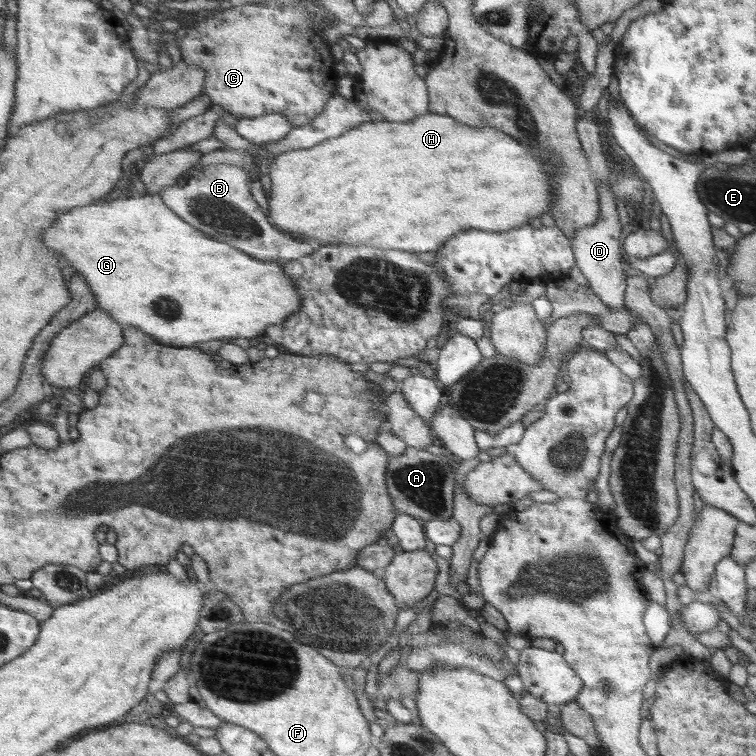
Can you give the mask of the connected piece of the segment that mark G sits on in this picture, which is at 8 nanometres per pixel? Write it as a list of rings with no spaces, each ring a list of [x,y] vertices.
[[[161,194],[135,197],[120,197],[112,202],[100,202],[94,206],[86,206],[86,208],[78,208],[74,212],[68,212],[66,216],[62,216],[52,228],[46,230],[44,234],[46,244],[54,250],[60,252],[70,266],[74,266],[78,272],[82,272],[88,280],[88,284],[92,287],[94,294],[97,296],[99,308],[103,308],[109,312],[117,322],[126,326],[140,327],[142,330],[155,336],[162,343],[170,346],[192,346],[197,342],[206,342],[206,340],[216,340],[216,338],[252,338],[252,336],[264,335],[266,327],[281,323],[286,317],[293,315],[294,311],[301,309],[301,296],[297,293],[298,285],[293,284],[293,280],[285,273],[284,262],[262,261],[242,252],[241,249],[234,248],[232,245],[224,244],[222,241],[214,240],[212,236],[206,236],[204,232],[200,232],[193,225],[182,220],[165,203]]]

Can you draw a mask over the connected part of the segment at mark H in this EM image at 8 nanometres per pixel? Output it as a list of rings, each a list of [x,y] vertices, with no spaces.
[[[426,113],[406,122],[378,121],[359,124],[356,128],[345,132],[338,138],[326,139],[324,143],[312,148],[288,151],[265,162],[267,174],[267,202],[269,219],[274,226],[289,234],[306,234],[308,238],[315,238],[327,244],[348,244],[349,246],[370,246],[382,250],[406,250],[410,252],[432,252],[440,248],[446,239],[453,237],[460,231],[478,229],[485,231],[503,231],[521,224],[528,223],[532,218],[539,218],[543,212],[548,212],[553,199],[553,172],[561,165],[561,158],[551,150],[547,154],[535,154],[521,141],[506,136],[505,132],[496,130],[492,126],[476,126],[462,124],[446,114]]]

